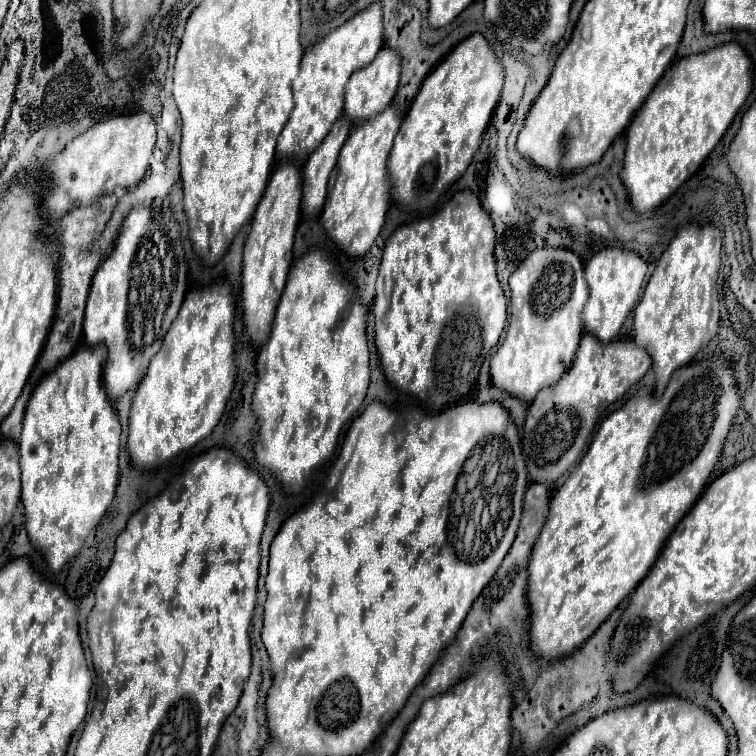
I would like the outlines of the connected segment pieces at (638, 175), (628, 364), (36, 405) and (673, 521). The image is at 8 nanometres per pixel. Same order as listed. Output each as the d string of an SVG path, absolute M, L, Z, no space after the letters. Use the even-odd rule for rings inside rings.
M727 42L713 50L691 54L677 60L659 80L655 90L649 94L637 116L633 118L627 130L627 152L623 162L621 180L629 190L631 204L637 212L647 212L657 208L663 200L667 200L695 170L702 168L705 158L719 144L721 136L731 126L735 114L745 104L751 94L753 78L751 78L751 60L739 44Z
M583 334L573 366L555 386L543 388L529 404L523 428L523 456L529 464L531 482L555 482L571 470L581 458L583 448L605 408L637 384L649 368L649 352L633 340L613 340L611 344L601 344L593 334Z
M97 344L97 346L89 346L89 348L77 348L67 360L63 360L61 364L57 364L55 370L51 370L41 382L39 386L33 390L31 400L27 404L25 410L25 418L23 418L23 430L21 430L21 440L19 440L19 454L21 454L21 502L25 508L25 528L29 534L29 540L35 548L39 548L45 556L49 566L59 572L83 546L87 534L99 524L99 520L103 518L103 514L107 512L107 508L113 502L115 496L115 486L119 480L119 442L121 442L121 424L117 418L117 412L113 408L113 404L107 398L105 386L103 386L103 364L107 360L107 348Z
M703 360L703 362L697 362L697 364L689 364L685 368L679 368L671 376L671 382L665 388L661 398L655 398L647 388L639 388L637 394L633 398L629 398L623 408L619 408L617 412L609 414L603 420L601 428L597 430L597 434L595 434L595 438L589 446L589 450L585 452L585 456L581 458L577 468L573 468L573 472L569 474L565 484L557 490L555 498L551 500L549 518L545 522L541 536L537 538L537 544L533 546L533 556L531 556L531 562L529 562L529 604L531 604L531 612L533 612L529 634L531 634L531 646L533 646L537 656L551 660L551 658L571 654L579 644L583 644L605 622L605 618L615 610L615 606L631 590L635 590L635 586L647 576L647 572L655 564L665 540L669 538L673 528L679 524L679 520L689 512L689 508L695 504L695 500L701 496L703 488L711 480L711 474L715 472L715 466L717 466L719 456L723 452L723 442L725 442L725 438L731 430L733 418L739 410L739 402L741 400L739 400L739 394L737 394L737 380L733 376L733 368L725 360Z

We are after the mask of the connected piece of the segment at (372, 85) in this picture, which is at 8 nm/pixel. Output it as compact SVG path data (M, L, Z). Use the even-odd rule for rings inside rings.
M383 46L369 66L355 70L351 74L347 88L345 88L345 114L353 122L359 122L359 120L367 120L369 116L375 116L377 112L383 112L383 108L393 100L393 96L397 92L399 72L401 72L399 54L393 48Z

